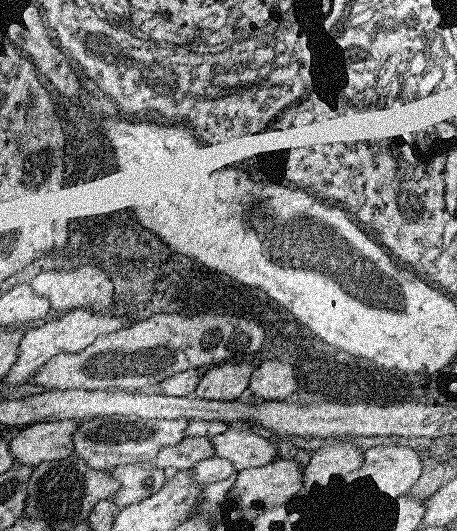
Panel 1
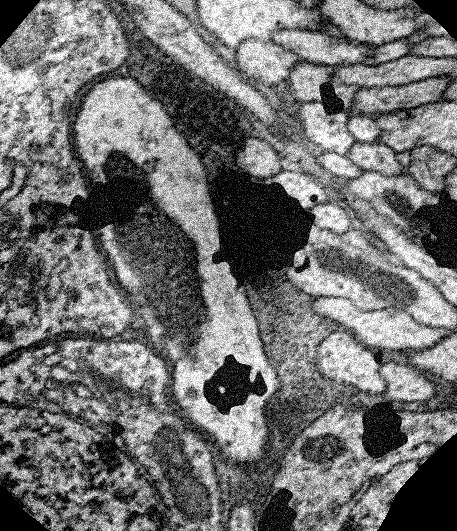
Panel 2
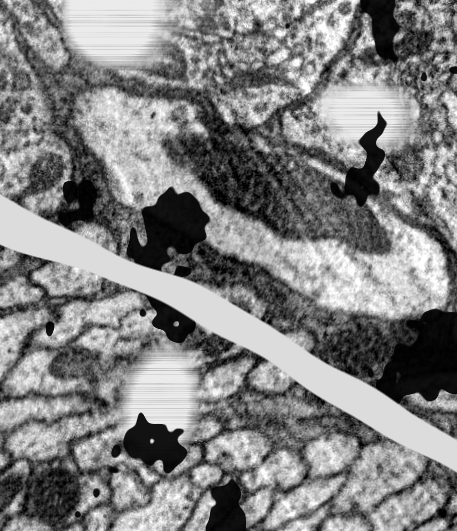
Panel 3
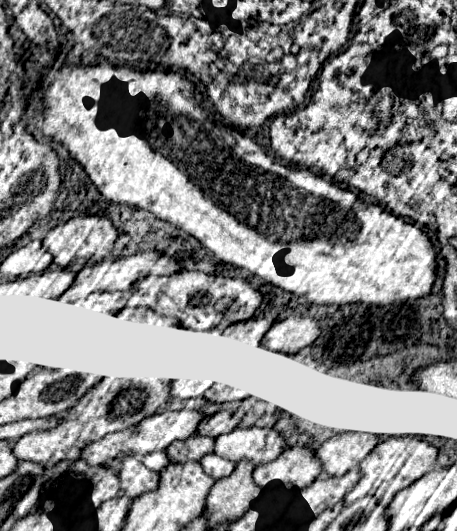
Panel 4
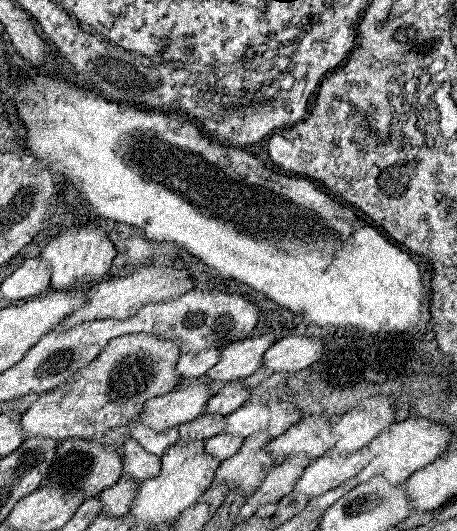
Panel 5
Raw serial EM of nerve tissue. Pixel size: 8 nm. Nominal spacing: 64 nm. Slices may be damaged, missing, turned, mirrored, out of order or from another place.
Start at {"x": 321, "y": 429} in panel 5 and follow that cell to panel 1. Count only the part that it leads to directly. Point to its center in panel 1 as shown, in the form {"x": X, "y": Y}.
{"x": 266, "y": 487}

